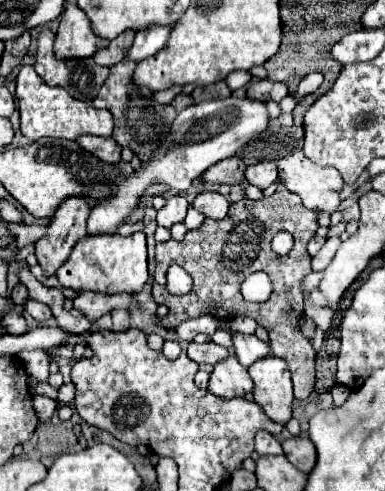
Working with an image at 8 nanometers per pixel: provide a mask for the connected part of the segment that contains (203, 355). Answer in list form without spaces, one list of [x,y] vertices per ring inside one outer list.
[[[212,340],[206,342],[206,344],[196,344],[196,342],[192,342],[190,348],[188,348],[188,356],[190,356],[194,362],[198,362],[200,366],[202,366],[202,364],[214,366],[214,364],[218,364],[220,360],[226,360],[226,358],[228,358],[228,348],[218,346],[218,344],[214,344]]]

